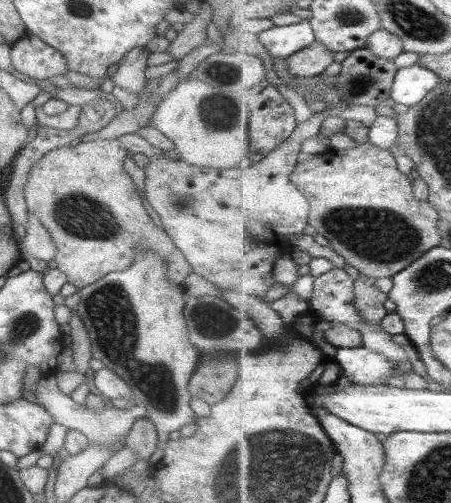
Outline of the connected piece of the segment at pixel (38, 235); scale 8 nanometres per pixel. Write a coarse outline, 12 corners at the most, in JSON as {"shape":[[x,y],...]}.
{"shape":[[28,212],[18,261],[52,261],[56,245],[40,220]]}

